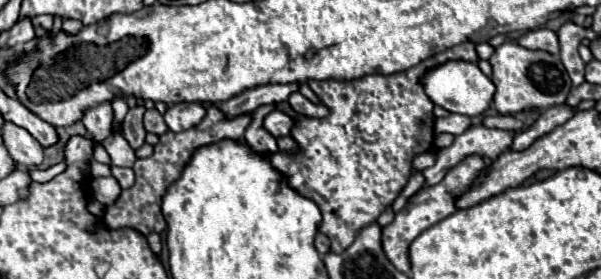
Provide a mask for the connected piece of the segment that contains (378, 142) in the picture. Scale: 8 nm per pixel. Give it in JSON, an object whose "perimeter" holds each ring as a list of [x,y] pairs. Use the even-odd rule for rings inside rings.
{"perimeter":[[[473,42],[457,44],[445,52],[439,52],[417,66],[397,72],[391,76],[383,74],[369,74],[365,78],[353,80],[353,82],[309,82],[309,88],[317,94],[323,106],[329,108],[329,116],[325,118],[309,118],[303,114],[297,114],[289,102],[279,102],[277,110],[285,112],[293,120],[291,138],[297,142],[297,152],[269,152],[271,166],[281,172],[285,182],[301,196],[313,200],[321,210],[321,224],[319,232],[323,232],[331,240],[331,252],[345,252],[351,242],[355,240],[357,232],[369,224],[373,224],[381,212],[385,212],[387,206],[393,204],[393,200],[401,194],[405,188],[409,176],[411,176],[411,162],[417,154],[431,150],[433,146],[433,102],[427,98],[421,76],[429,72],[431,68],[445,64],[449,60],[465,60],[465,62],[477,62],[479,56],[475,52]]]}

